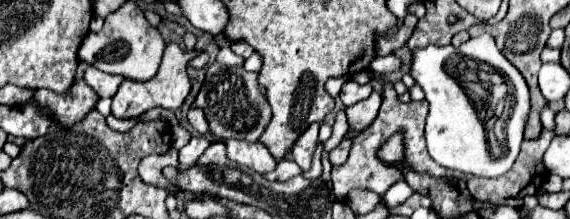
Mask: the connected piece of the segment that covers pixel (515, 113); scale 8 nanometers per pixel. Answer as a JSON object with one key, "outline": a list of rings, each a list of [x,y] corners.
{"outline":[[[487,34],[469,38],[459,48],[455,46],[427,46],[413,50],[411,76],[425,90],[429,102],[429,116],[425,126],[425,138],[429,154],[445,168],[459,170],[463,174],[505,174],[515,164],[523,132],[531,112],[531,96],[523,74],[499,52],[495,40]]]}

